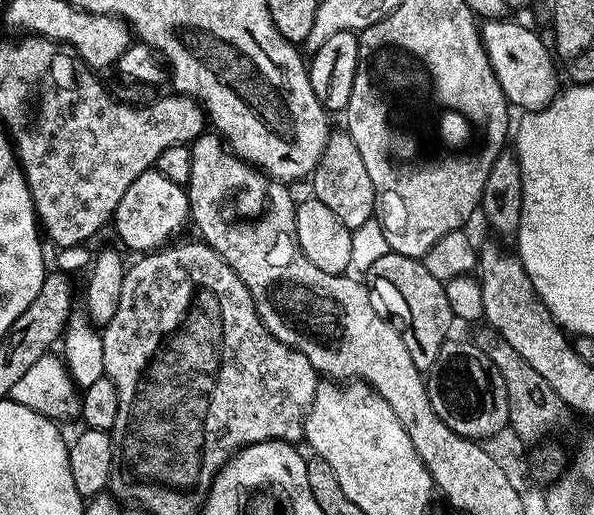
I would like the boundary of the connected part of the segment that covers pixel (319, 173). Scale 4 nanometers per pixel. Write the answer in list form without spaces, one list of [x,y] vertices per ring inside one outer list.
[[[346,131],[328,132],[325,151],[321,152],[321,159],[309,181],[315,188],[314,200],[325,203],[325,207],[329,207],[329,211],[333,211],[333,215],[337,215],[337,219],[352,231],[372,220],[374,213],[371,212],[375,209],[375,185],[367,170],[369,161],[357,151],[357,145],[358,141],[354,141]]]

